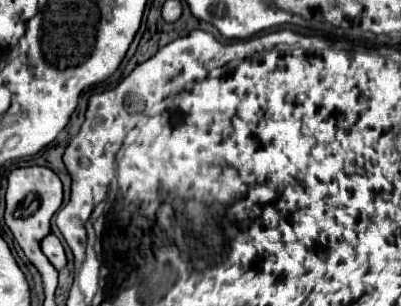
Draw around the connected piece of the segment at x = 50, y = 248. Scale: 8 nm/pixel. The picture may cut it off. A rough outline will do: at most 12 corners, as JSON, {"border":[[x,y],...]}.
{"border":[[52,233],[42,239],[42,253],[56,269],[66,265],[64,247]]}

